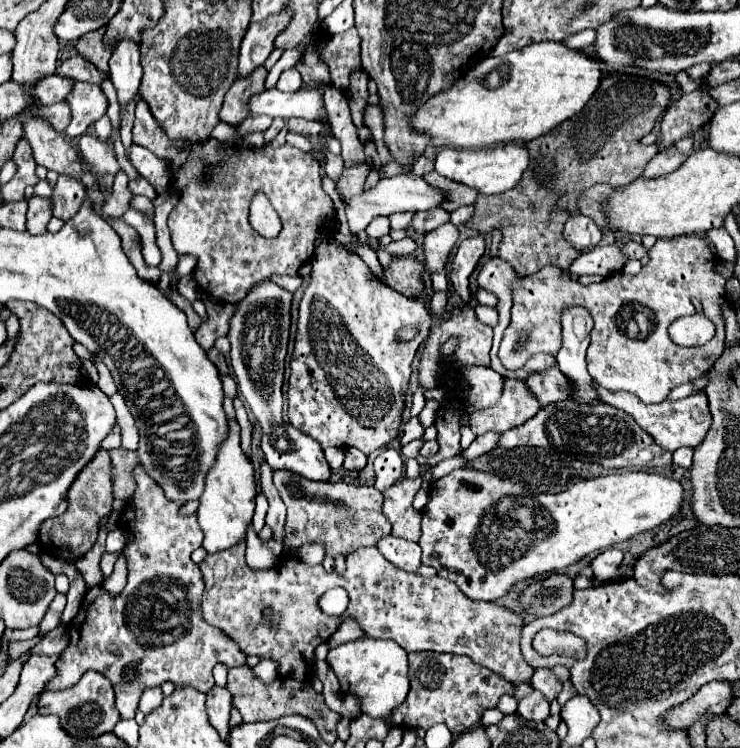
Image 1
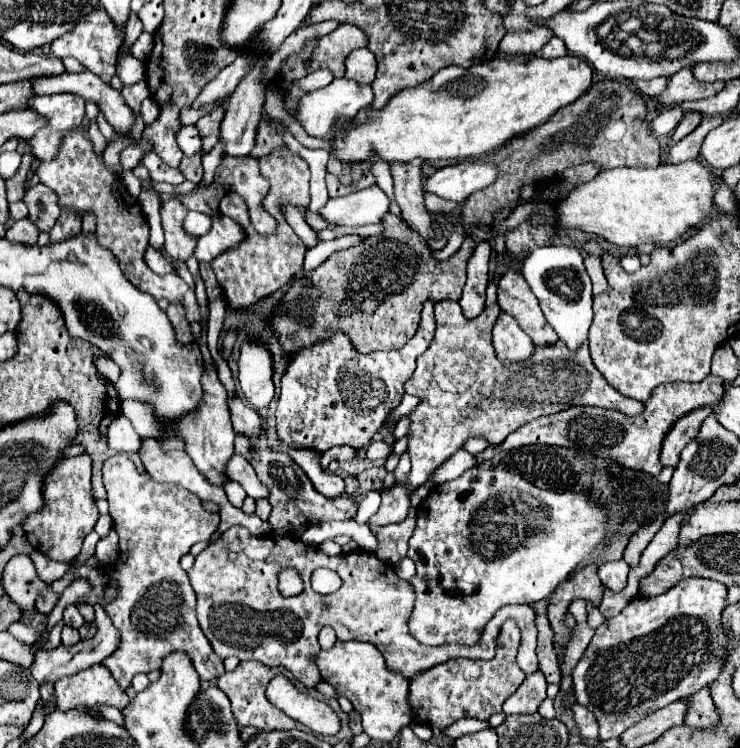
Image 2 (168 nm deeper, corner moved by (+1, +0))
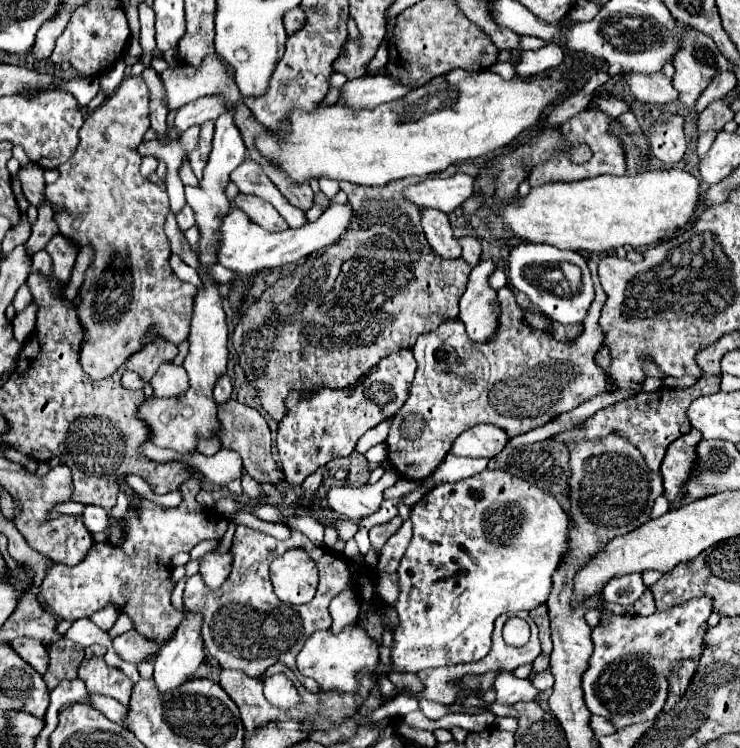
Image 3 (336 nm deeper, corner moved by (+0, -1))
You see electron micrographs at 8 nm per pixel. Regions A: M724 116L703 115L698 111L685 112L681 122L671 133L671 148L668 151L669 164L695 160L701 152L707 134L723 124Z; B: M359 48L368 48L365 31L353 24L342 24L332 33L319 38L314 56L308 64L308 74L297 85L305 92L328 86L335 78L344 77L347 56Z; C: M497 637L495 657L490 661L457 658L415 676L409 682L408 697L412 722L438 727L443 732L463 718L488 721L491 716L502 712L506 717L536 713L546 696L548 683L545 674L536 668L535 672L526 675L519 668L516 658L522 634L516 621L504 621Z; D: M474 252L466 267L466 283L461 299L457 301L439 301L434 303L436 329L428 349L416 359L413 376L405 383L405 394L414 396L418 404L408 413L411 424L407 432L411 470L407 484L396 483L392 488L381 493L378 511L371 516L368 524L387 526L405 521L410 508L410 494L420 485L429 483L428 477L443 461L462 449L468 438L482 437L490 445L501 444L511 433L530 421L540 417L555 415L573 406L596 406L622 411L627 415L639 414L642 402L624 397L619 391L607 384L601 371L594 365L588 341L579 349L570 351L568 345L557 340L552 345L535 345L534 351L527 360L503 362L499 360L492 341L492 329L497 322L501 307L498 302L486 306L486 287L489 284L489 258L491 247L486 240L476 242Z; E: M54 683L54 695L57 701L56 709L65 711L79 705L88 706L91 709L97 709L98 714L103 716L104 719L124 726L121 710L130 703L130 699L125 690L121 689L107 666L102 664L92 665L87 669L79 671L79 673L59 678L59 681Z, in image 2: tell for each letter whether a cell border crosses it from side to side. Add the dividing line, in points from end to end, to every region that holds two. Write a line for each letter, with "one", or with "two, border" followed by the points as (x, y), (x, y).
A: two, border (704, 116), (694, 129), (683, 138), (671, 143)
B: two, border (308, 72), (323, 67), (327, 68), (335, 77)
C: two, border (526, 675), (519, 686), (502, 703), (502, 711)
D: two, border (458, 301), (459, 308), (468, 319), (476, 316), (486, 306)
E: two, border (97, 708), (103, 703), (111, 704), (120, 710)

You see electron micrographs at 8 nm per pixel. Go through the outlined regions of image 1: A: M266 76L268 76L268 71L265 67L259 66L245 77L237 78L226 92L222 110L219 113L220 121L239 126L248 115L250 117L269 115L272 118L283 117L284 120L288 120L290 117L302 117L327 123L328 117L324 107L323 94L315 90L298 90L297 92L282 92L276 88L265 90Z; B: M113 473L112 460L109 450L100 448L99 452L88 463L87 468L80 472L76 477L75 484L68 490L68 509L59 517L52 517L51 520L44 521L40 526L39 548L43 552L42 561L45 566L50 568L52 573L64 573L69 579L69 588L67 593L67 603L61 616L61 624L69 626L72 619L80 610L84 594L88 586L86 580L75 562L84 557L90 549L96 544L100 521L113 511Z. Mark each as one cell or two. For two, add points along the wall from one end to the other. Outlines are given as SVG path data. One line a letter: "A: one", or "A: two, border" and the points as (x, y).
A: two, border (264, 90), (252, 93), (248, 97), (245, 102), (245, 110), (249, 114)
B: two, border (43, 554), (50, 554), (54, 557), (74, 562)

